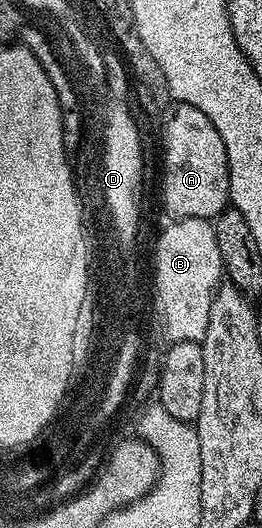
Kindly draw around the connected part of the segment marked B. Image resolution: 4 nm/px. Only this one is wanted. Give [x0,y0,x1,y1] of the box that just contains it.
[152,219,224,343]

